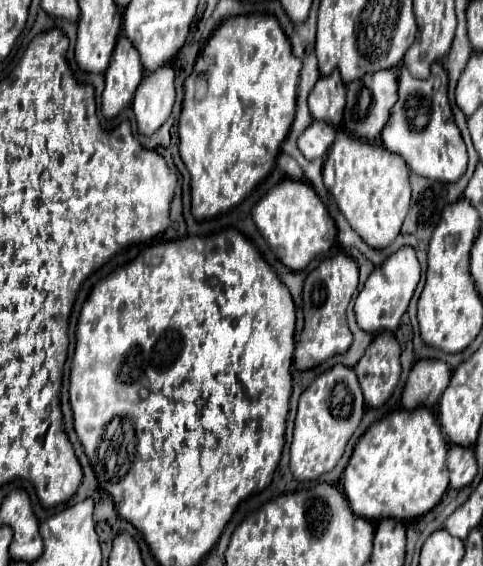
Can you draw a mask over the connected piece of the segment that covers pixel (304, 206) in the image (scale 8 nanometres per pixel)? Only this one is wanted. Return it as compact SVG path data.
M282 179L274 185L252 207L252 219L274 255L292 271L302 271L316 255L326 253L336 237L336 225L326 205L320 201L312 185L296 179Z

